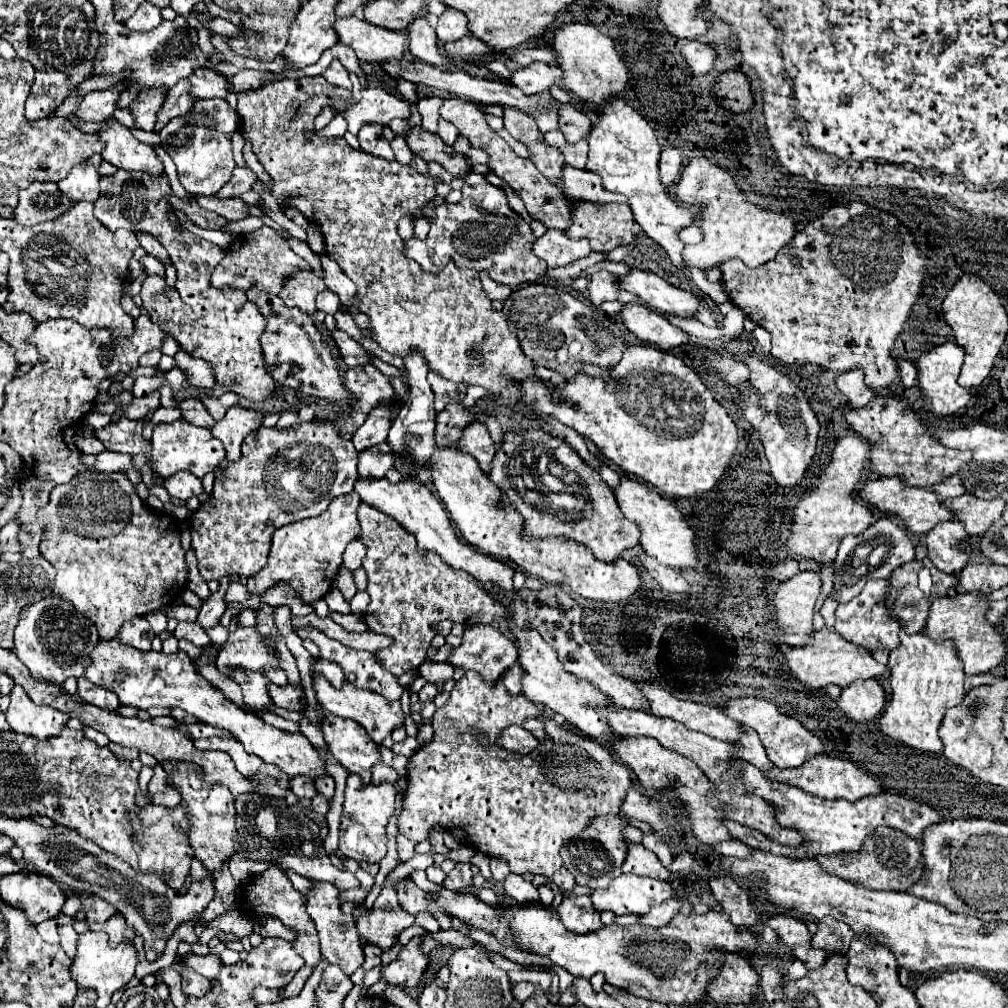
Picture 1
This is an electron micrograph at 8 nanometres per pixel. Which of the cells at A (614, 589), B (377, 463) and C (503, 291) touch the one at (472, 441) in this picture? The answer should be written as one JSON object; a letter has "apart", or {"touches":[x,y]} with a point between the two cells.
{"A":{"touches":[472,457]},"B":"apart","C":"apart"}

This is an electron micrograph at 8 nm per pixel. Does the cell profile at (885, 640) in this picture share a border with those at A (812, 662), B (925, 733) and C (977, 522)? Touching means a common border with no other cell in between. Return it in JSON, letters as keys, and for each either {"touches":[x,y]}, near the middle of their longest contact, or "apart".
{"A":{"touches":[851,641]},"B":{"touches":[898,642]},"C":"apart"}

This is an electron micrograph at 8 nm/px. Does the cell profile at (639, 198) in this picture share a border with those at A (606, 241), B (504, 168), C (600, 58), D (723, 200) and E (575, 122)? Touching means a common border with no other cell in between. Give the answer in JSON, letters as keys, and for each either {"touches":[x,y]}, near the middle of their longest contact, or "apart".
{"A":{"touches":[631,212]},"B":{"touches":[601,181]},"C":{"touches":[609,100]},"D":{"touches":[686,204]},"E":{"touches":[590,130]}}

